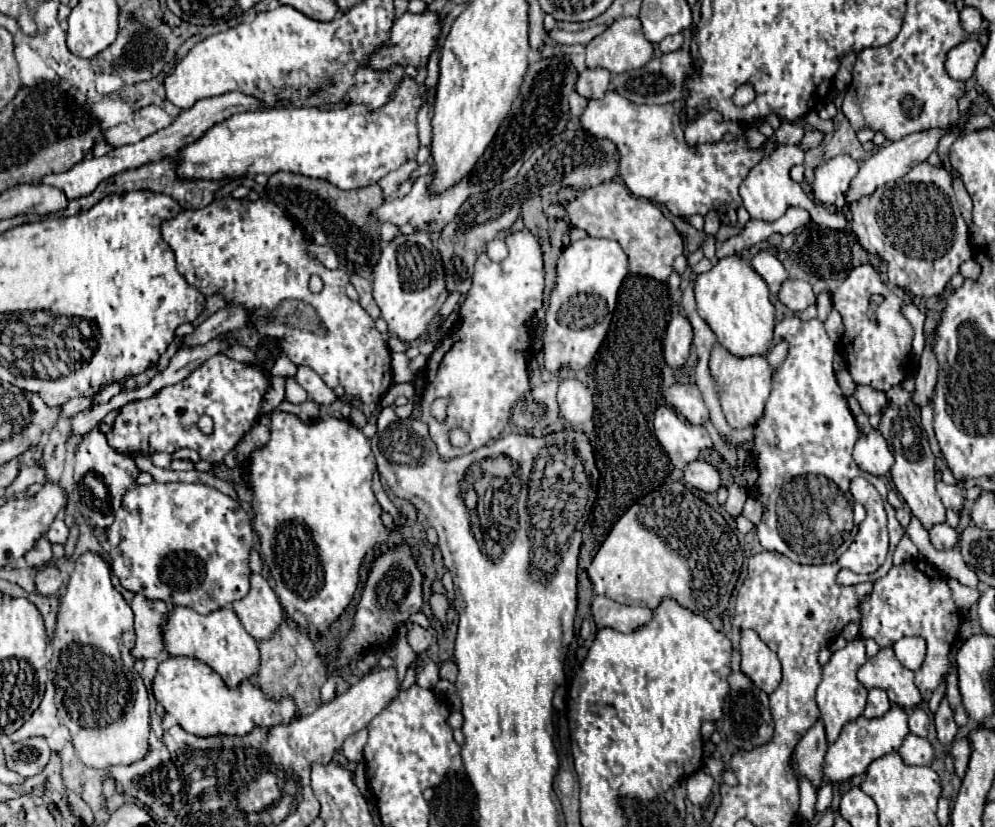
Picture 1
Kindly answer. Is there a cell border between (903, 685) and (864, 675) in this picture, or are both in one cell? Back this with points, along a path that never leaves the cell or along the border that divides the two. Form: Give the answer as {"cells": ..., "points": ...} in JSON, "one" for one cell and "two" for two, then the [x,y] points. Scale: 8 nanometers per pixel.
{"cells":"one","points":[[896,681]]}

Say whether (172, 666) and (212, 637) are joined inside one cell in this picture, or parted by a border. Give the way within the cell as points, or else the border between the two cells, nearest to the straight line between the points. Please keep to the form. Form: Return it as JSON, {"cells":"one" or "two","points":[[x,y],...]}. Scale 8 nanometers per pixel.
{"cells":"two","points":[[167,655],[171,657],[192,657],[206,663],[232,688],[238,687],[245,679],[252,678],[254,680]]}

